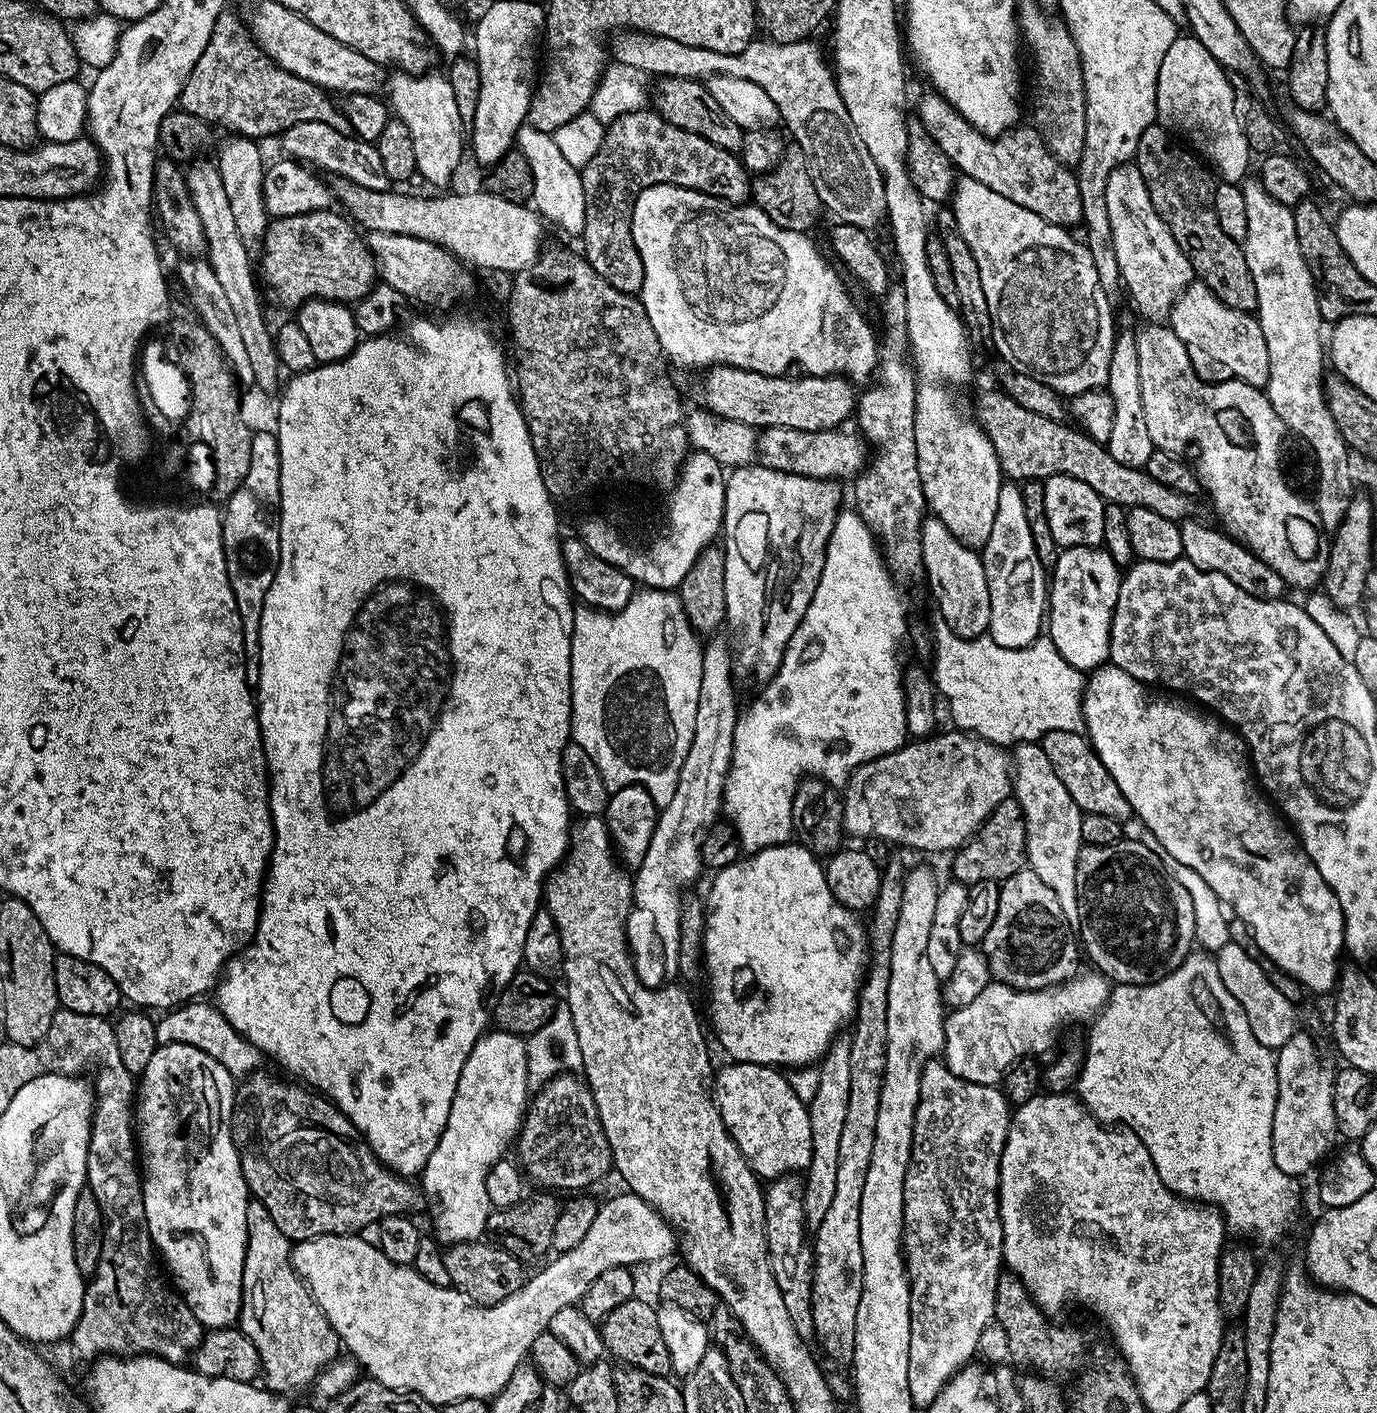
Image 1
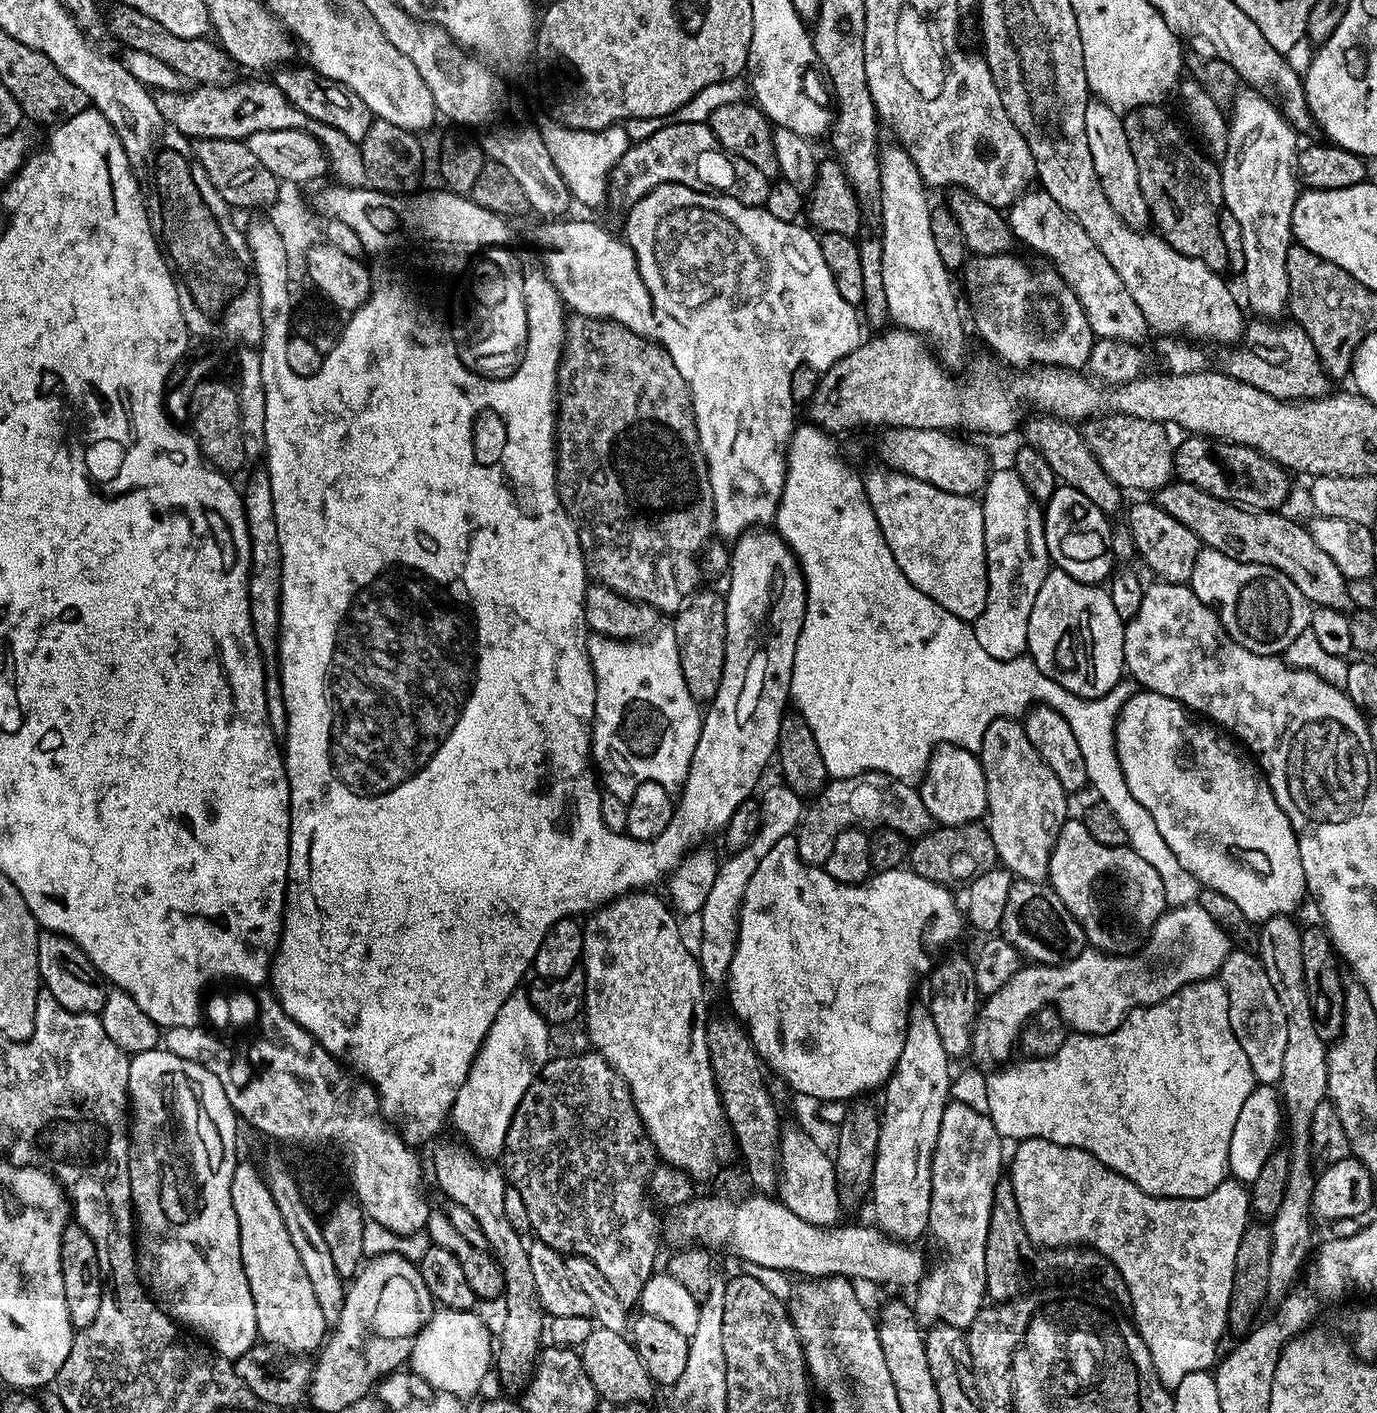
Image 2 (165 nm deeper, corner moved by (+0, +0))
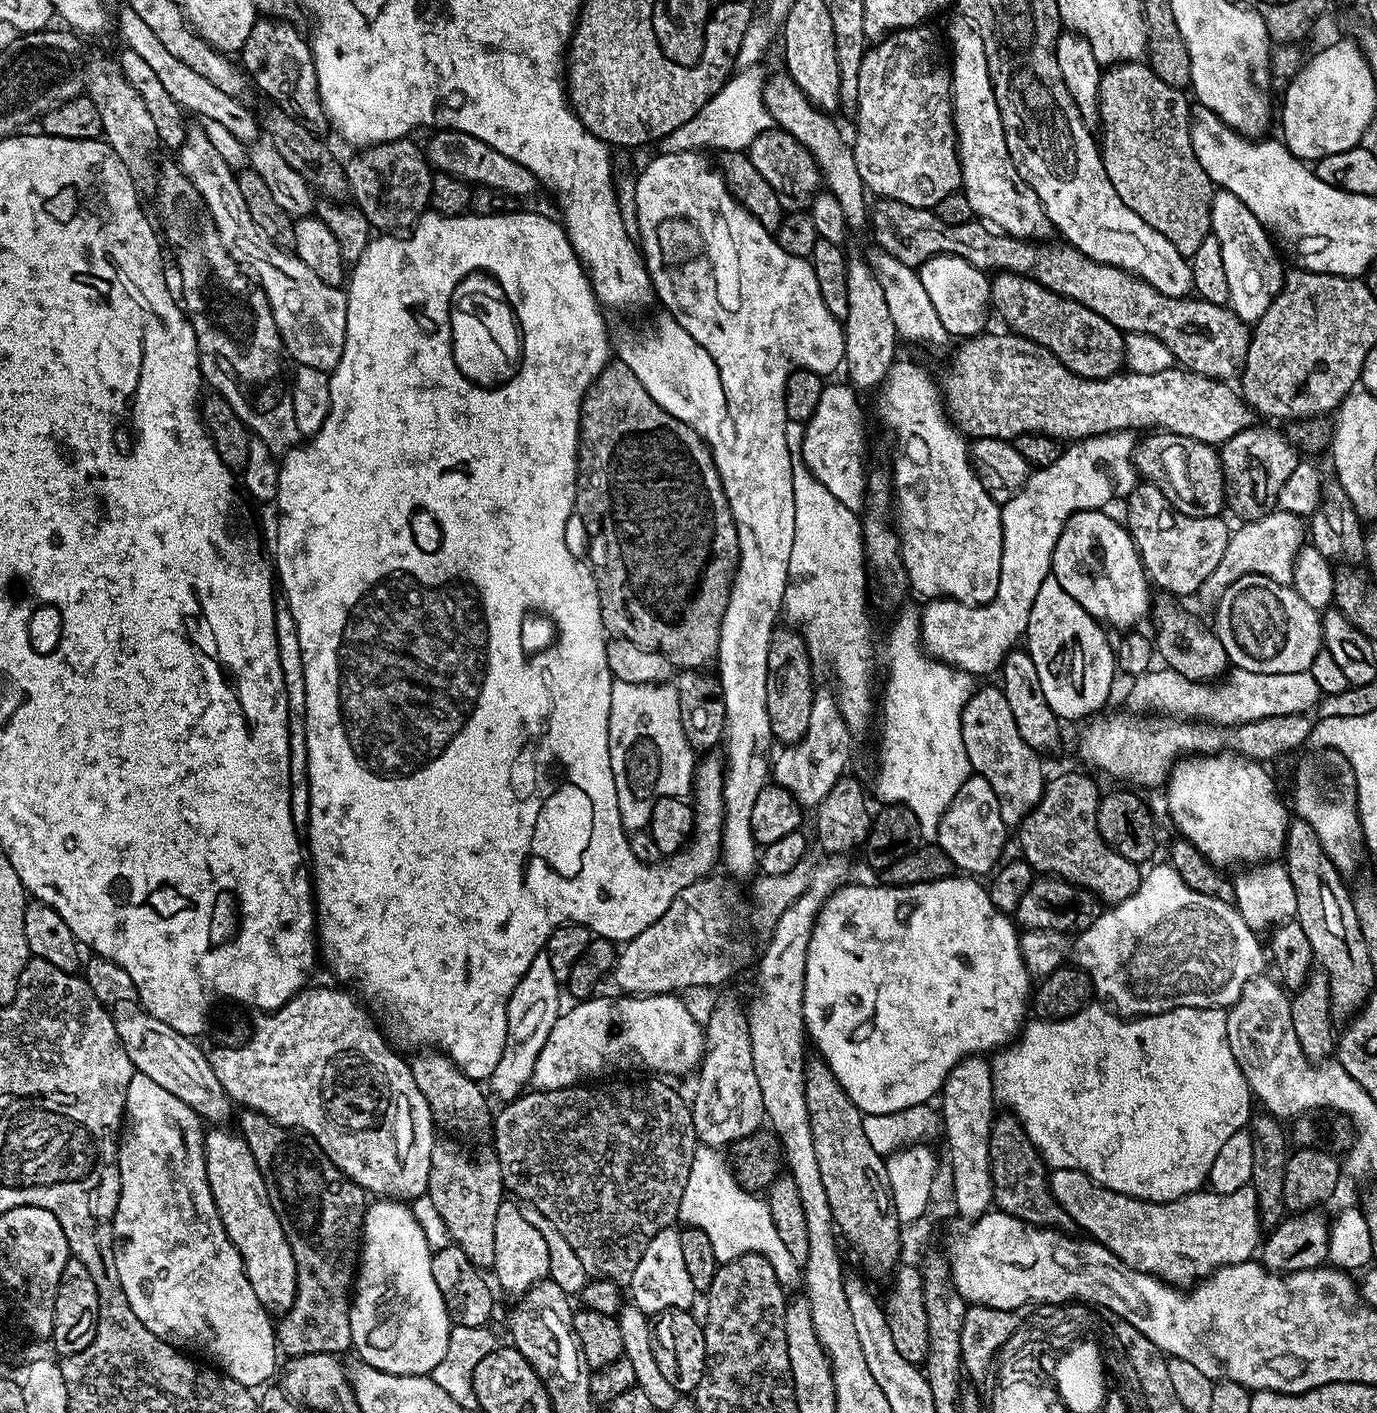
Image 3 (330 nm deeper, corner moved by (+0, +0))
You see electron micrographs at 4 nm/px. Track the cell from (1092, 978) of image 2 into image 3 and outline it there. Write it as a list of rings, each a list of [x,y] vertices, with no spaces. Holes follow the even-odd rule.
[[[1164,862],[1157,868],[1151,868],[1147,869],[1149,872],[1145,871],[1143,873],[1138,890],[1134,890],[1134,894],[1130,894],[1130,898],[1126,898],[1120,904],[1111,905],[1107,910],[1101,911],[1100,915],[1092,921],[1091,926],[1079,929],[1077,936],[1080,937],[1075,937],[1074,943],[1071,945],[1071,959],[1077,968],[1088,972],[1093,993],[1109,1009],[1115,1010],[1124,1018],[1153,1016],[1154,1014],[1169,1012],[1175,1008],[1222,1008],[1225,1010],[1231,1008],[1234,1002],[1238,1002],[1238,998],[1242,994],[1242,986],[1246,986],[1249,978],[1265,971],[1264,952],[1260,949],[1261,937],[1253,932],[1250,926],[1246,926],[1246,922],[1240,917],[1240,913],[1229,901],[1210,898],[1206,894],[1198,894],[1198,890],[1186,886],[1186,882],[1182,882],[1182,878],[1178,878],[1178,874],[1172,869],[1171,863]]]

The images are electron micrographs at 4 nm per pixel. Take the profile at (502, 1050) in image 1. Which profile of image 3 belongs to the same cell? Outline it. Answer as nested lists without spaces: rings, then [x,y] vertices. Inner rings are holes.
[[[547,951],[539,952],[534,962],[530,962],[526,974],[522,974],[518,986],[514,986],[508,1003],[508,1044],[495,1070],[495,1075],[501,1076],[502,1087],[518,1088],[529,1083],[538,1054],[557,1016],[561,1015],[560,992],[562,996],[562,984],[554,978],[554,970],[550,970]]]

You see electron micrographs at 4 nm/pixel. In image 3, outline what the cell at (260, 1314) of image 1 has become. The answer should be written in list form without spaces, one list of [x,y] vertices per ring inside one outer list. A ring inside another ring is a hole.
[[[223,1126],[213,1127],[204,1138],[204,1157],[208,1185],[214,1194],[216,1208],[232,1245],[240,1251],[240,1257],[258,1294],[258,1302],[269,1313],[284,1314],[292,1307],[296,1297],[296,1263],[290,1250],[290,1242],[282,1230],[282,1222],[272,1208],[268,1187],[246,1146],[243,1136],[235,1131],[227,1132]]]

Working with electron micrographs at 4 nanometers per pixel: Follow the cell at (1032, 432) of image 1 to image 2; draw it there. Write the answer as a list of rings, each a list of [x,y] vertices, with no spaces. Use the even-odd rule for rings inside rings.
[[[1183,482],[1166,485],[1165,488],[1155,493],[1154,500],[1166,510],[1166,514],[1170,514],[1170,518],[1178,518],[1178,522],[1182,522],[1182,526],[1186,526],[1186,530],[1193,532],[1203,547],[1218,550],[1222,554],[1226,554],[1226,558],[1234,558],[1238,562],[1270,566],[1282,574],[1286,574],[1286,578],[1290,578],[1294,582],[1294,586],[1298,586],[1298,590],[1302,590],[1308,603],[1313,606],[1332,608],[1335,612],[1345,614],[1353,611],[1354,605],[1348,589],[1350,582],[1344,577],[1342,570],[1338,570],[1338,566],[1334,566],[1334,558],[1330,558],[1330,554],[1326,554],[1326,550],[1322,550],[1322,546],[1318,546],[1318,542],[1314,542],[1311,531],[1305,525],[1303,528],[1298,521],[1291,520],[1288,516],[1280,516],[1284,514],[1279,511],[1254,512],[1250,508],[1242,508],[1239,504],[1231,504],[1222,498],[1214,498],[1214,494],[1206,494],[1206,490],[1198,490],[1198,486]]]

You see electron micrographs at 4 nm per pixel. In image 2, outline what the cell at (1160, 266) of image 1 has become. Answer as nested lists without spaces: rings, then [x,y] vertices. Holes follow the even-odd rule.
[[[1089,99],[1086,106],[1086,138],[1090,158],[1094,158],[1094,174],[1100,180],[1102,194],[1106,194],[1106,202],[1114,206],[1114,214],[1118,214],[1126,226],[1147,229],[1150,217],[1146,198],[1142,194],[1142,186],[1138,186],[1138,165],[1134,162],[1134,154],[1130,154],[1130,142],[1126,138],[1121,115],[1110,110],[1100,99]]]

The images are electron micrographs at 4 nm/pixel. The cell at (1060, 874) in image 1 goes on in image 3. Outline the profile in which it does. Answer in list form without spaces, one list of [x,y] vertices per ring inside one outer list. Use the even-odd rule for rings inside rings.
[[[977,687],[973,691],[964,706],[964,713],[960,715],[960,729],[968,760],[972,763],[972,772],[984,776],[986,782],[990,782],[990,786],[998,798],[998,806],[1005,829],[1015,829],[1020,821],[1035,808],[1040,801],[1040,795],[1044,792],[1046,775],[1044,776],[1044,768],[1040,765],[1041,757],[1024,741],[1022,734],[1018,734],[1014,714],[1010,714],[1010,702],[1006,702],[1004,693],[999,687]]]

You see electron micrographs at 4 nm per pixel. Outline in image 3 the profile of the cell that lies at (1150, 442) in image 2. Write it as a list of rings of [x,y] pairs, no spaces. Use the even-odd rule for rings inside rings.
[[[1157,431],[1139,445],[1134,456],[1136,471],[1158,490],[1179,512],[1190,518],[1220,516],[1226,508],[1226,481],[1220,453],[1201,440],[1179,436],[1173,432]]]

